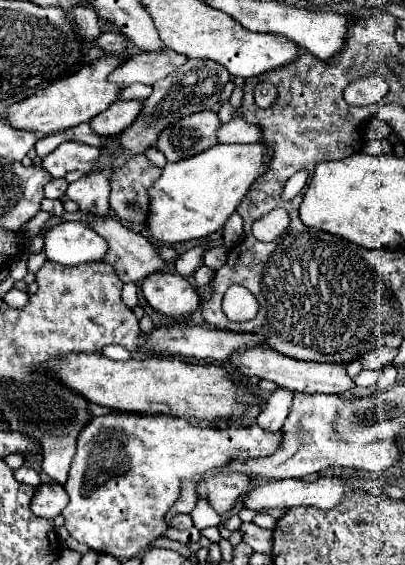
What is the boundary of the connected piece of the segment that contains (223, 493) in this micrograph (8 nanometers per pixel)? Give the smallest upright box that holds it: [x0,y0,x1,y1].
[197,471,251,515]

